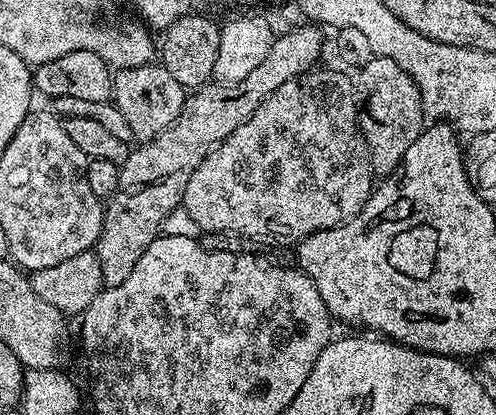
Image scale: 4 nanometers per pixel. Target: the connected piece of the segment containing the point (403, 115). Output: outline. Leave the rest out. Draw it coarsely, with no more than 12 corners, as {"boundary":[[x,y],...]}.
{"boundary":[[392,58],[356,72],[358,128],[375,177],[424,127],[420,90]]}

